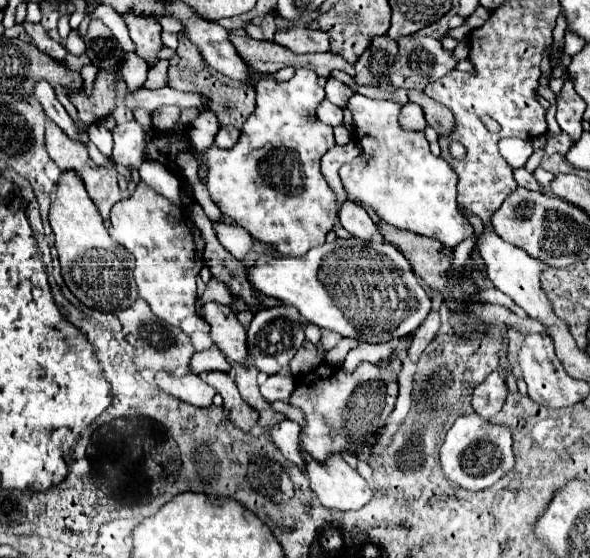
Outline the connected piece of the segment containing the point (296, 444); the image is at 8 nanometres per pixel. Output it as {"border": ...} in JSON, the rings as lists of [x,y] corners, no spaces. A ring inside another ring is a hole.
{"border":[[[283,420],[283,422],[267,428],[267,432],[269,432],[271,442],[281,450],[281,454],[285,458],[289,458],[291,462],[295,462],[303,470],[305,462],[301,456],[301,442],[299,442],[301,428],[291,420]]]}

